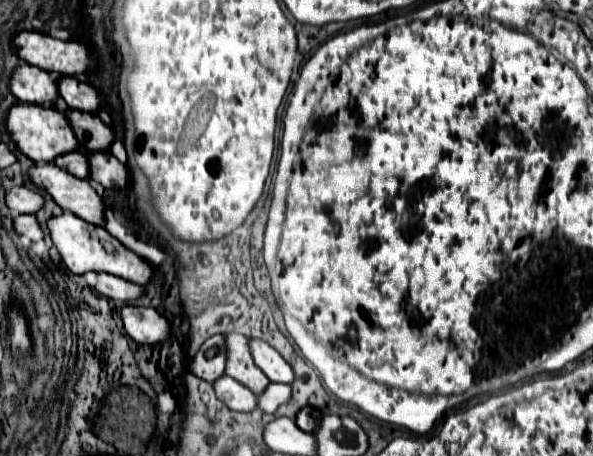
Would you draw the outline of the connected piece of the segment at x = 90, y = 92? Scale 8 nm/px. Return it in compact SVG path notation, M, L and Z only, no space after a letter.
M62 77L58 81L58 93L66 105L70 105L70 109L82 109L86 113L100 111L98 91L88 83L80 83L76 77Z

